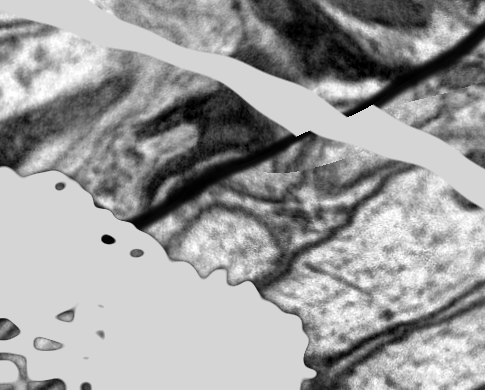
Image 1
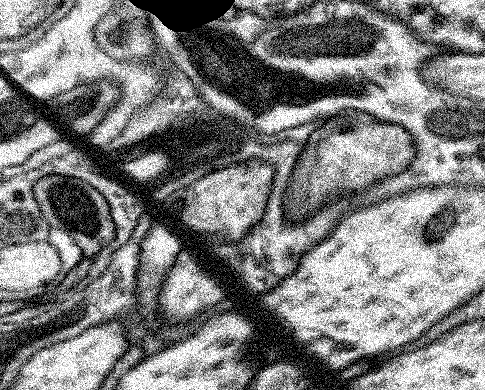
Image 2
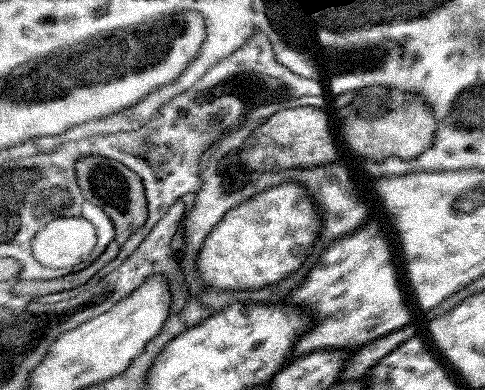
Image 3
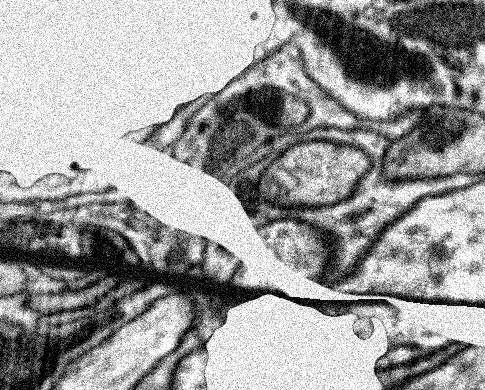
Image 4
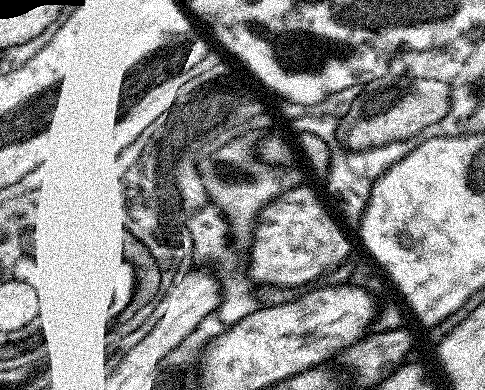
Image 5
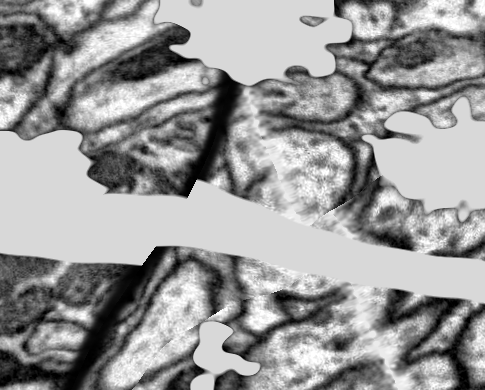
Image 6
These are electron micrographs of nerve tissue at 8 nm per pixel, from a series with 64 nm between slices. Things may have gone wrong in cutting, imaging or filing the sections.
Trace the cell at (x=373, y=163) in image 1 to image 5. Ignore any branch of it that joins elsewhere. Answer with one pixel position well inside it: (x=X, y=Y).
(x=389, y=109)

